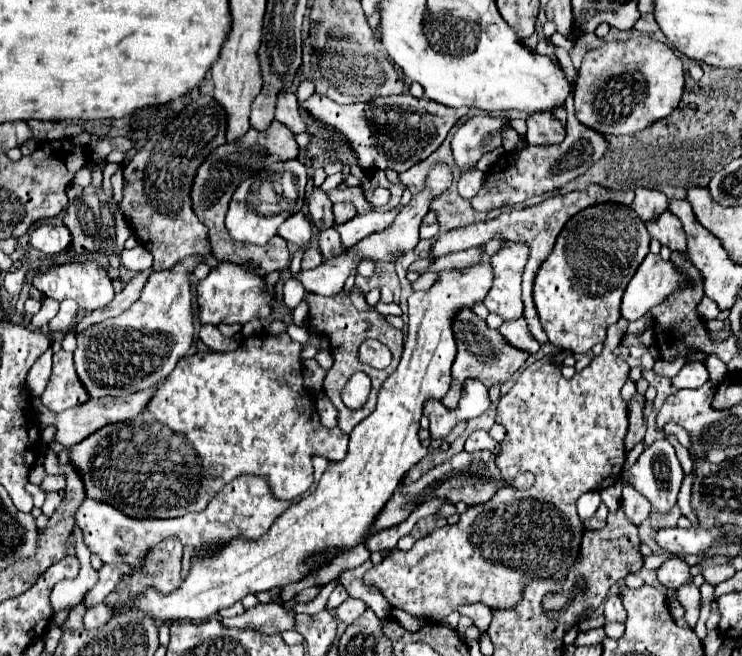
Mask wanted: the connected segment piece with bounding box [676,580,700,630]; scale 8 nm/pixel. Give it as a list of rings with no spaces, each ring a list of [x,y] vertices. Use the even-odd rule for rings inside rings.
[[[690,580],[684,586],[680,586],[676,590],[676,594],[678,594],[678,600],[686,606],[686,616],[684,616],[686,624],[688,624],[688,628],[694,630],[696,622],[698,622],[698,614],[700,614],[700,608],[698,608],[698,604],[700,604],[700,590]]]

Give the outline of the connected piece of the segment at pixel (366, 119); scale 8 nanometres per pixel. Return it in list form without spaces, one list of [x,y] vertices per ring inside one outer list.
[[[408,92],[346,106],[320,94],[312,94],[302,102],[302,110],[316,122],[344,136],[364,172],[396,170],[398,174],[428,158],[444,142],[450,128],[468,114],[468,108],[448,108],[438,102],[430,102],[428,98],[414,98]]]

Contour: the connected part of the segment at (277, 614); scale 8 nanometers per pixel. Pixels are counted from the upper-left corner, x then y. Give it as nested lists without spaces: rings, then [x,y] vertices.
[[[256,604],[254,608],[246,610],[234,618],[222,618],[226,628],[252,628],[264,634],[280,634],[286,630],[294,630],[294,610],[284,608],[282,604]]]

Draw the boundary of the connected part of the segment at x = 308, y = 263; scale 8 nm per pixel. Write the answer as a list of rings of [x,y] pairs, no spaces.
[[[308,248],[304,252],[304,258],[302,258],[302,266],[308,270],[308,268],[316,268],[322,264],[322,254],[316,250],[316,248]]]

